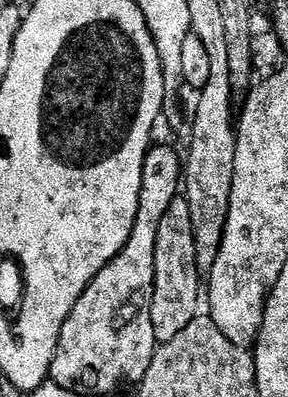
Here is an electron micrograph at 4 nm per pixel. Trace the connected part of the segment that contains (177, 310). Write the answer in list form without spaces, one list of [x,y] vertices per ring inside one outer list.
[[[183,196],[171,200],[171,208],[159,223],[159,236],[155,240],[155,284],[153,285],[153,299],[151,300],[151,324],[155,324],[155,336],[158,343],[174,339],[183,328],[190,324],[199,314],[197,305],[203,302],[203,282],[199,279],[197,261],[195,260],[195,236],[191,228],[191,208]]]

